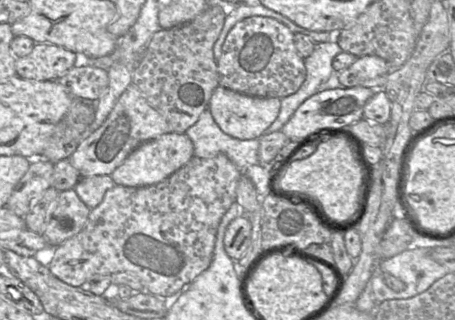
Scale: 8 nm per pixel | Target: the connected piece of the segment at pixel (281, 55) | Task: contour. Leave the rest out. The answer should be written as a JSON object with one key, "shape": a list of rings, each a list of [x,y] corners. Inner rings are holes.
{"shape":[[[254,16],[237,22],[229,31],[217,61],[218,85],[226,89],[259,98],[284,98],[299,90],[306,79],[304,59],[294,44],[294,33],[281,22]]]}

